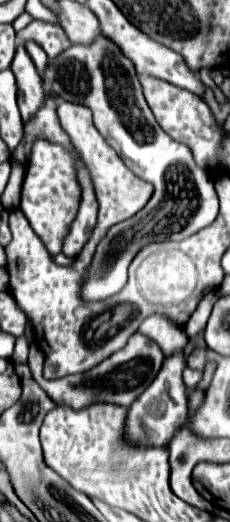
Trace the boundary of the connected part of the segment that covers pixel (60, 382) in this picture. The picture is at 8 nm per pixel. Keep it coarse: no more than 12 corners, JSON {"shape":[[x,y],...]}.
{"shape":[[138,332],[82,374],[32,376],[56,404],[132,404],[156,378],[162,350]]}

